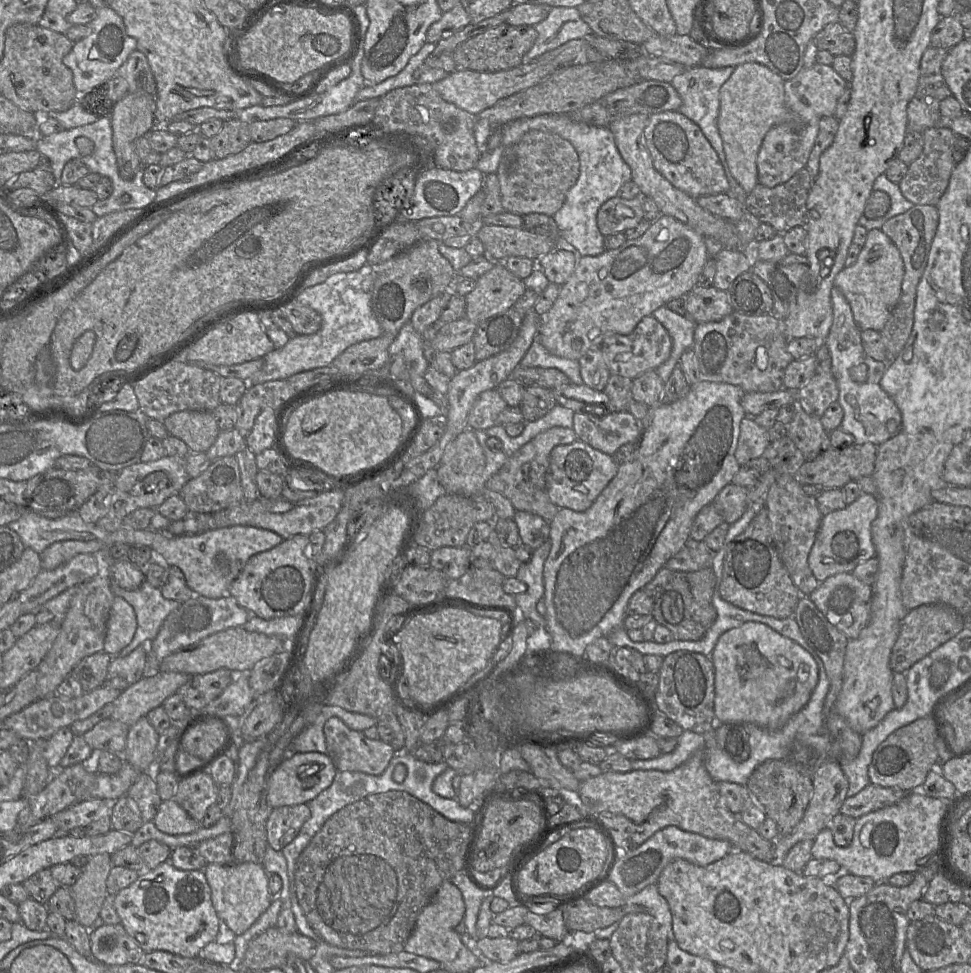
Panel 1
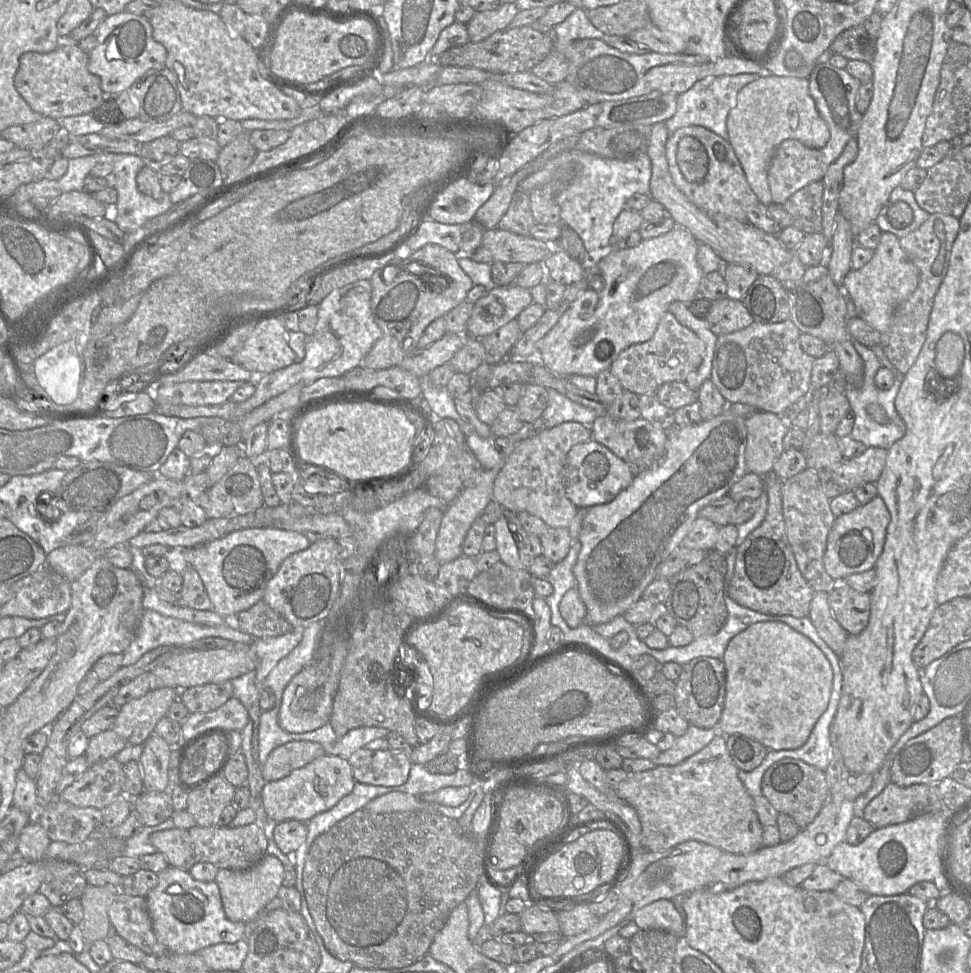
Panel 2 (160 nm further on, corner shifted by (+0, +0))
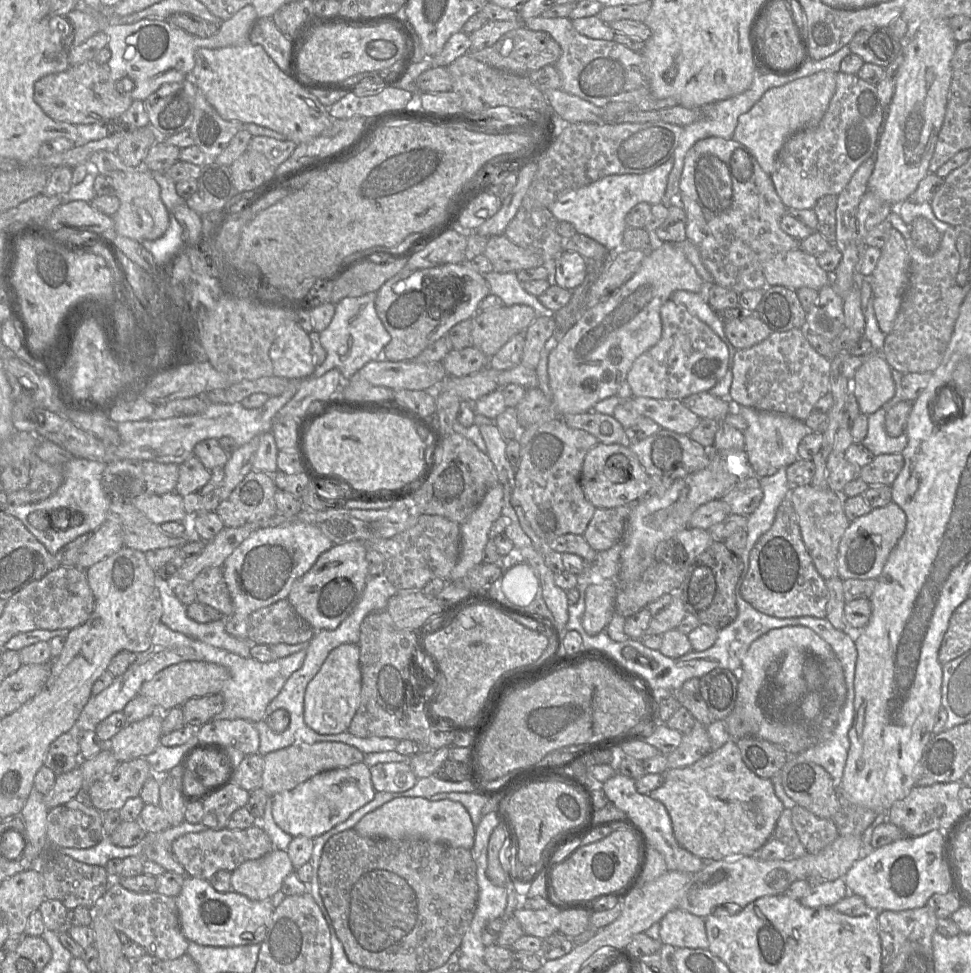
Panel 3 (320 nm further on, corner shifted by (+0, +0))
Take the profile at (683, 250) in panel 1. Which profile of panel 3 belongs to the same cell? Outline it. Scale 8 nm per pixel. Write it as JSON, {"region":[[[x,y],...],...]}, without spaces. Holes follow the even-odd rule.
{"region":[[[654,243],[648,249],[638,270],[610,296],[587,308],[578,321],[565,333],[559,334],[557,344],[548,358],[548,376],[553,393],[553,410],[558,416],[591,412],[601,400],[617,396],[620,385],[635,359],[658,343],[662,335],[661,306],[670,299],[673,292],[683,290],[704,294],[706,284],[686,258],[680,244]],[[588,382],[595,382],[595,388],[587,388]]]}

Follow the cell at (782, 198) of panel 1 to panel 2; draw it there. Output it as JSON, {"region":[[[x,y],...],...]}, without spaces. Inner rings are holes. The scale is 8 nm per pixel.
{"region":[[[822,181],[811,182],[781,205],[791,216],[793,227],[805,234],[822,232],[823,192]]]}

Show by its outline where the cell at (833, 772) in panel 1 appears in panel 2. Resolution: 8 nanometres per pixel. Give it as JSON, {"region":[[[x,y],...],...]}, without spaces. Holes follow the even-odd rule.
{"region":[[[831,799],[817,817],[791,840],[772,847],[762,847],[748,855],[724,853],[711,869],[708,888],[730,890],[748,882],[782,877],[787,871],[804,864],[825,864],[834,847],[845,841],[847,828],[854,816],[853,801],[843,800],[841,803],[835,803]]]}

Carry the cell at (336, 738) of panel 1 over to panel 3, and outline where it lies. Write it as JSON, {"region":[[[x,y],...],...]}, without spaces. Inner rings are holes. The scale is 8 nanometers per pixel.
{"region":[[[403,762],[379,763],[369,768],[376,792],[403,792],[413,788],[418,780],[410,764]]]}

